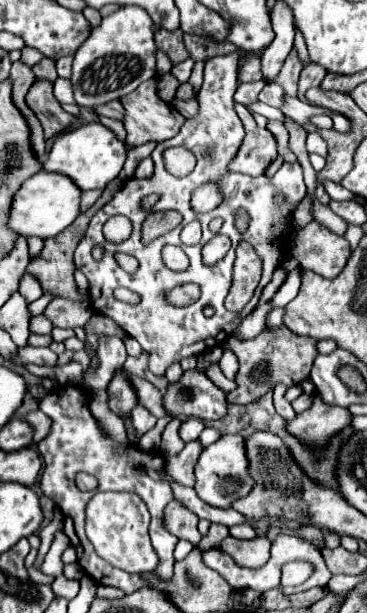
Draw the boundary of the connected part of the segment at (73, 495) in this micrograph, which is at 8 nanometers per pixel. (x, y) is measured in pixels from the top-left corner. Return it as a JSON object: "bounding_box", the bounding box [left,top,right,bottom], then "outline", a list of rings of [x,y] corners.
{"bounding_box":[39,387,179,593],"outline":[[[69,387],[65,391],[53,391],[45,399],[41,399],[39,405],[41,405],[41,411],[53,419],[49,437],[39,443],[39,453],[45,461],[45,471],[41,475],[41,489],[49,499],[57,501],[63,509],[65,535],[71,539],[73,547],[79,549],[77,553],[79,553],[81,569],[87,575],[91,575],[91,579],[95,579],[95,583],[119,587],[125,593],[133,593],[133,591],[145,587],[145,581],[139,575],[125,573],[125,571],[115,569],[109,563],[105,563],[95,553],[93,545],[89,543],[85,529],[83,529],[83,509],[85,509],[87,501],[91,499],[93,491],[83,493],[75,485],[75,475],[79,471],[87,471],[87,473],[95,475],[99,481],[99,487],[95,491],[133,491],[147,503],[149,513],[151,513],[151,543],[155,545],[155,551],[161,557],[161,565],[159,565],[157,573],[163,579],[173,577],[173,565],[175,565],[173,551],[175,551],[175,545],[179,539],[173,533],[169,533],[163,525],[163,509],[173,499],[173,491],[171,491],[169,483],[157,471],[165,463],[161,453],[153,453],[153,451],[147,453],[147,451],[141,451],[139,447],[129,447],[127,451],[117,455],[113,441],[105,437],[105,433],[97,425],[97,421],[91,417],[89,395],[85,391],[81,391],[79,387]]]}

